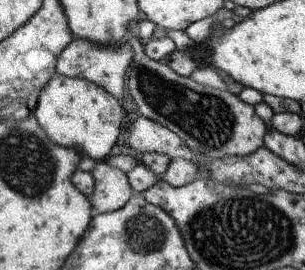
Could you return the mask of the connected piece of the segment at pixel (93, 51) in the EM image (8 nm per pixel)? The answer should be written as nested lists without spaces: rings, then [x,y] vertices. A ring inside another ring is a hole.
[[[74,38],[59,55],[56,71],[64,76],[92,81],[104,87],[111,95],[121,101],[125,97],[125,73],[132,62],[133,54],[134,47],[129,41],[108,46],[92,42],[87,38]]]

